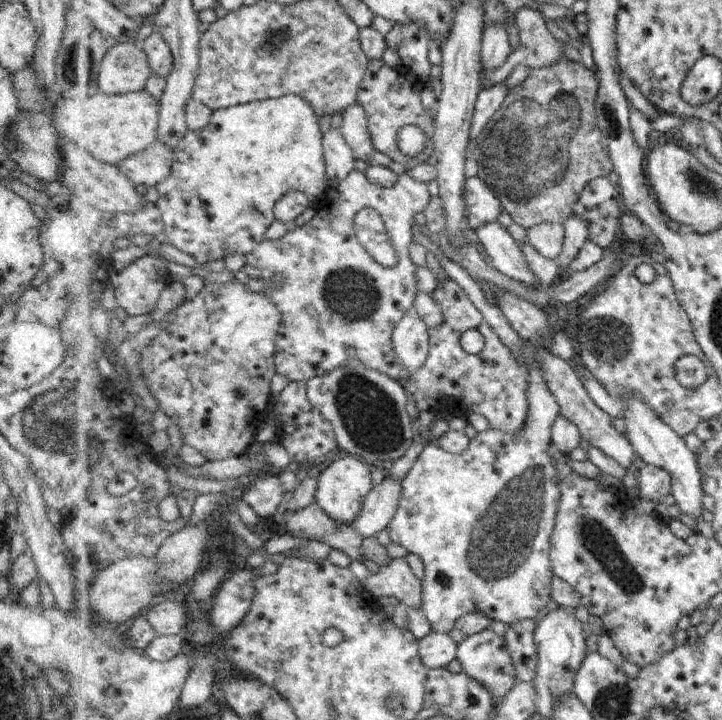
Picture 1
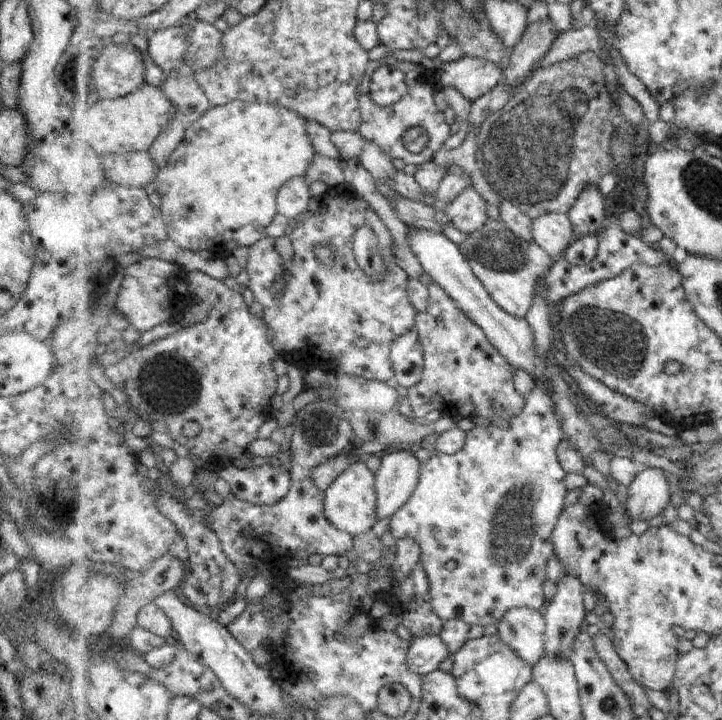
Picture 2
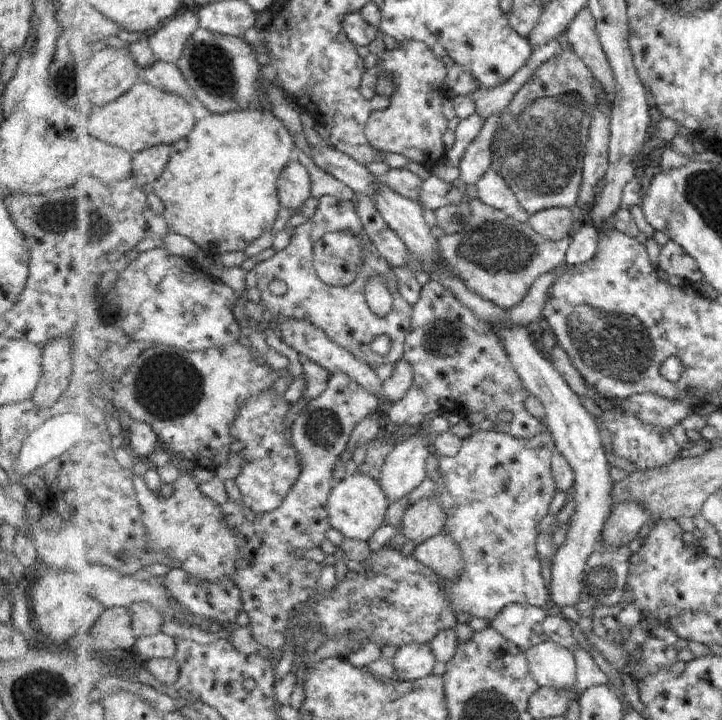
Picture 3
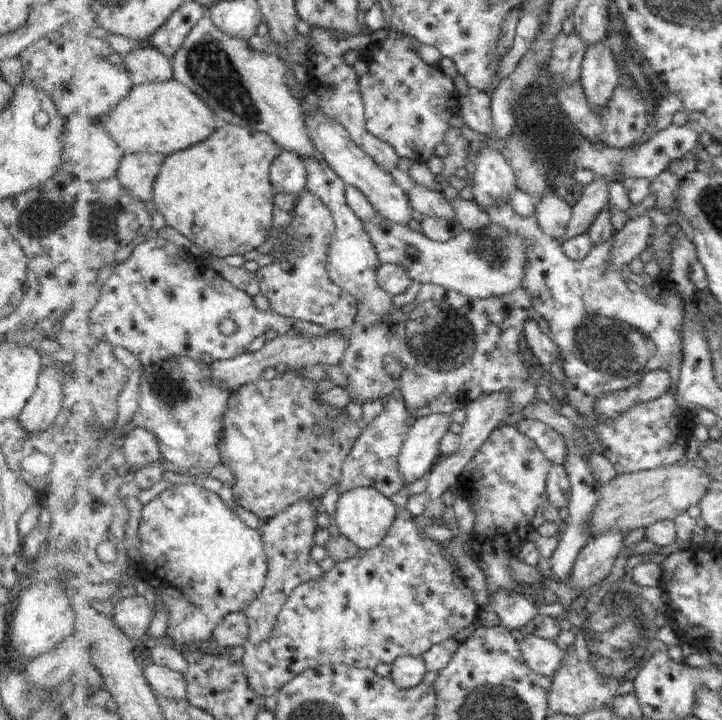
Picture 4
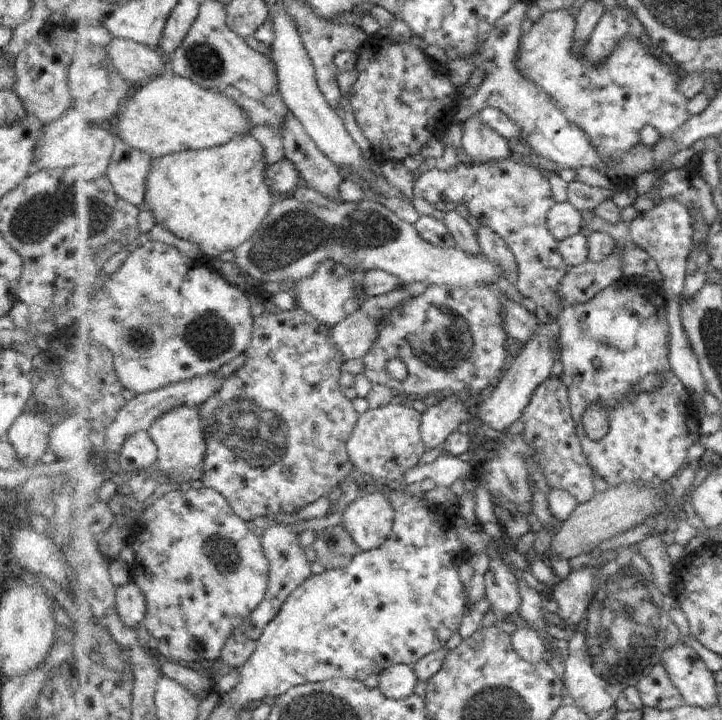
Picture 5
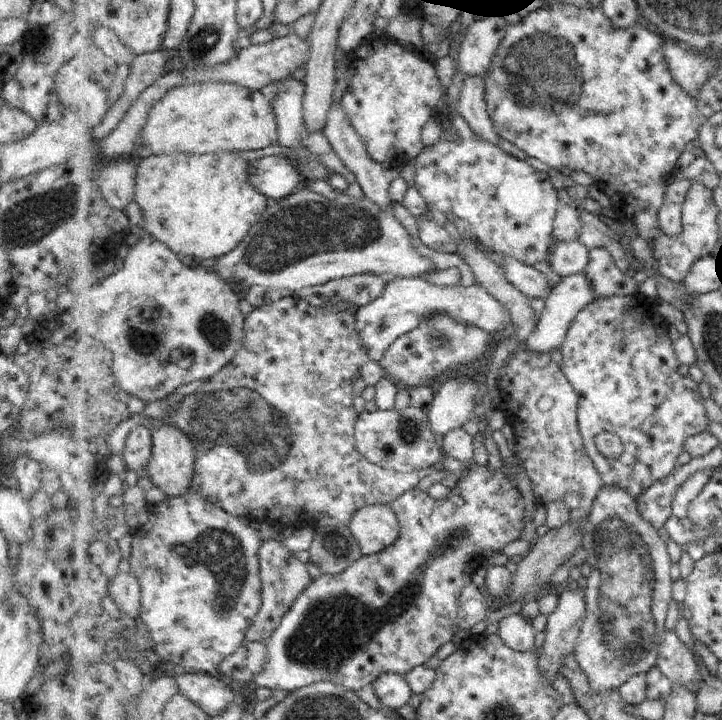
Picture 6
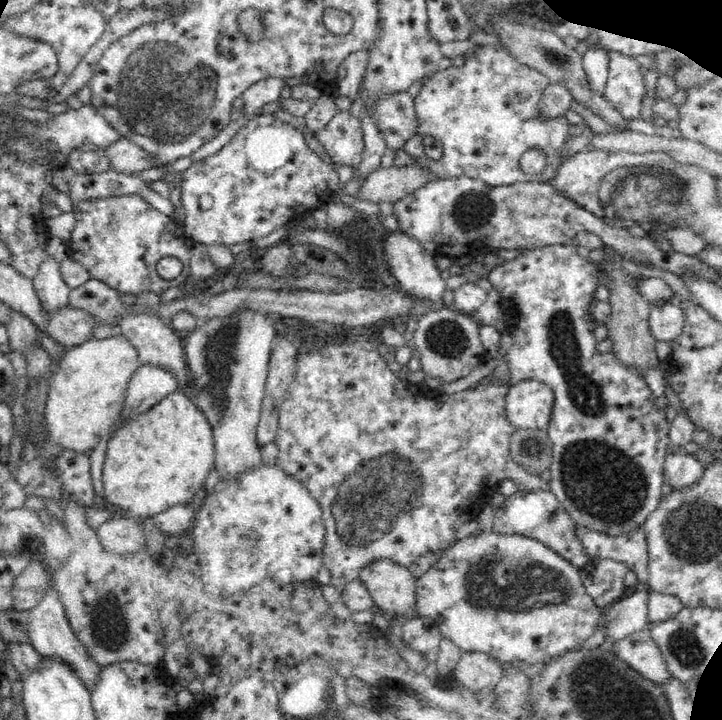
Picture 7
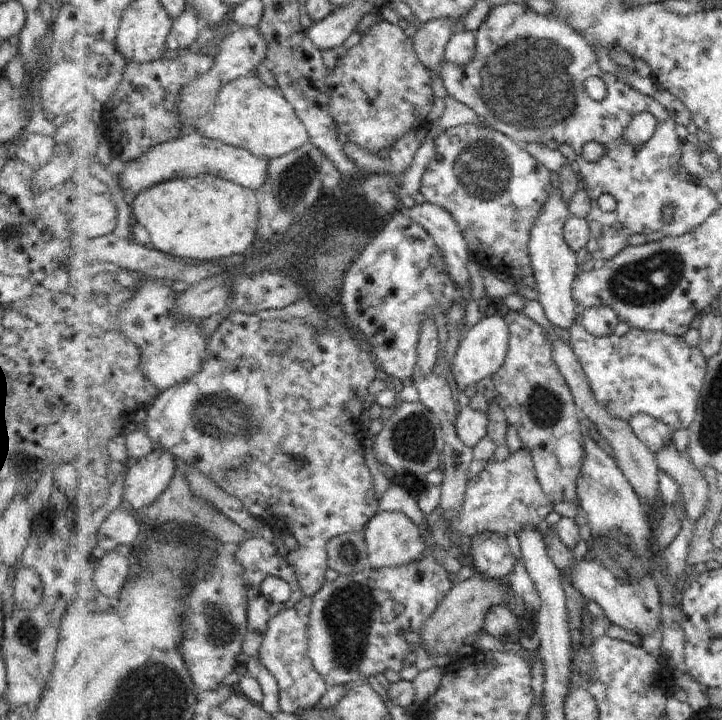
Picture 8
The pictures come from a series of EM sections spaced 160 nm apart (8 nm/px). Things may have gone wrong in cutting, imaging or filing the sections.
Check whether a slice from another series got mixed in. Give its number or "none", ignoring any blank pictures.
none

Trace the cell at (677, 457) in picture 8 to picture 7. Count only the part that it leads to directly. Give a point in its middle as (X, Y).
(626, 87)

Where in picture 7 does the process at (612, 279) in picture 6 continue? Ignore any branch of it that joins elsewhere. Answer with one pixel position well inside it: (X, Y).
(398, 114)

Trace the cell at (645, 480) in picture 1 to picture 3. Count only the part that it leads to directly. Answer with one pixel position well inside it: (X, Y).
(623, 527)

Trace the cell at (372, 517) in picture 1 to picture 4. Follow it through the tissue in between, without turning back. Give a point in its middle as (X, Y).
(422, 451)

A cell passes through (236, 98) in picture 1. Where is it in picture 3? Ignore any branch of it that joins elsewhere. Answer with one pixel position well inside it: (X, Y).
(314, 62)

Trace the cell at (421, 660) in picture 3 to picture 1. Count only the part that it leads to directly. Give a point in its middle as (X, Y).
(439, 650)

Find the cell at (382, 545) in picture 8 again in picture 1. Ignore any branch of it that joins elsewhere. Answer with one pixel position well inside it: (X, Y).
(342, 489)

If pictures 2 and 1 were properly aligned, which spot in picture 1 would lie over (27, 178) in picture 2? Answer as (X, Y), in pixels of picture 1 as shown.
(27, 178)

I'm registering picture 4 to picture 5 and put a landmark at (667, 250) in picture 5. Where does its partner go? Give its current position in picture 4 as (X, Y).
(667, 250)

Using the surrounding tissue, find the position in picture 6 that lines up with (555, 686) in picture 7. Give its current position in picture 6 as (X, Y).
(131, 661)

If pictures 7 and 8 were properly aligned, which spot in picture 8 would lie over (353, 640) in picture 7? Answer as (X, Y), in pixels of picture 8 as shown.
(98, 457)

